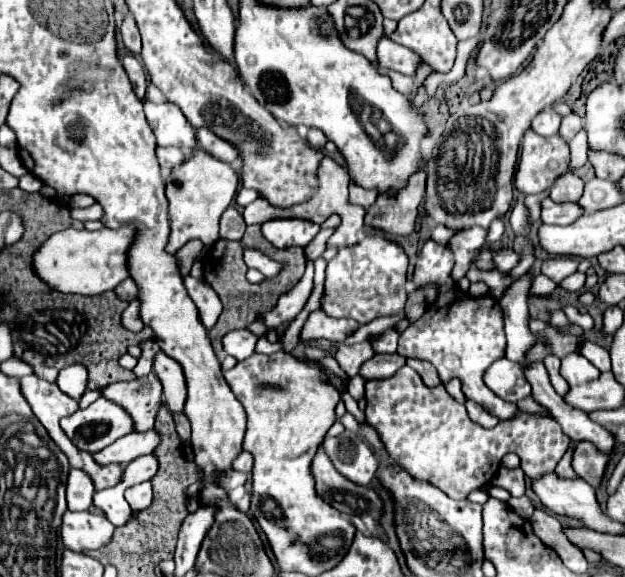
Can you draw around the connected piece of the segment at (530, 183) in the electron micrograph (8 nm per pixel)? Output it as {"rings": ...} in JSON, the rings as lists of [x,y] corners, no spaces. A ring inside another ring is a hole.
{"rings":[[[528,129],[524,133],[514,185],[524,195],[542,193],[568,169],[568,163],[570,149],[560,135],[542,137]]]}

